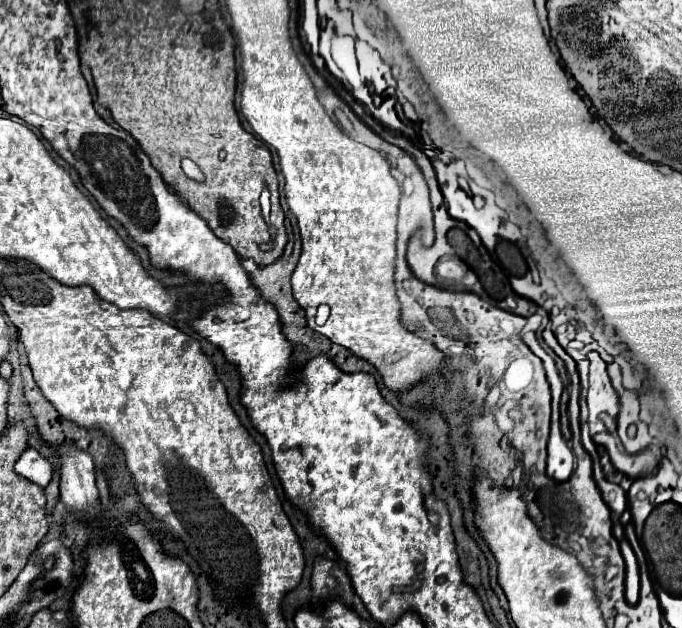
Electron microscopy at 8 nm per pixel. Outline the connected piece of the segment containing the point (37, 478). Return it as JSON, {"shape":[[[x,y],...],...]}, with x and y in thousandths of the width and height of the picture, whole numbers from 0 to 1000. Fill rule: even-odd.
{"shape":[[[45,712],[37,715],[37,721],[28,728],[28,734],[22,737],[22,750],[31,760],[37,760],[60,775],[69,775],[69,769],[78,760],[78,740],[72,737],[72,731],[66,731],[57,718],[51,718]]]}

